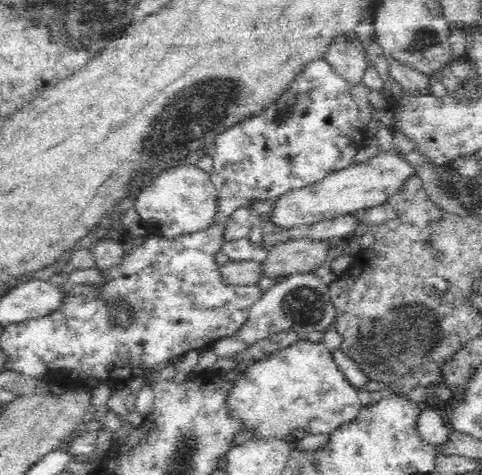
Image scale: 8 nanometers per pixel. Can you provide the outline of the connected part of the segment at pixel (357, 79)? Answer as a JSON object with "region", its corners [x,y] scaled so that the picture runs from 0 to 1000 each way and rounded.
{"region":[[[699,84],[678,105],[674,126],[683,128],[699,156],[724,171],[730,181],[751,177],[757,154],[770,141],[759,112],[741,105],[741,97],[732,97],[728,88],[707,84]]]}

